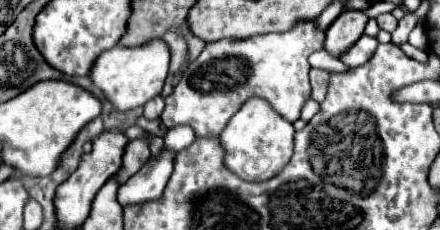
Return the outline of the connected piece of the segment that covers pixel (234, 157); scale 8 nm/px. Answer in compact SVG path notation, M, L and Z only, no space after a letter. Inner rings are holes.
M251 98L241 110L229 120L219 140L225 150L225 166L243 180L269 180L277 176L293 156L293 134L291 122L281 118L265 100Z

